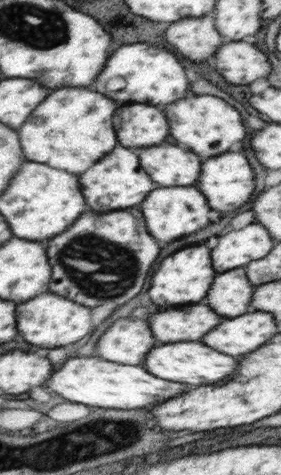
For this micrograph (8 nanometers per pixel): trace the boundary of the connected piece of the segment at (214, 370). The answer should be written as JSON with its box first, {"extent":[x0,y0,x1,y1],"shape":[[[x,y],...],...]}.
{"extent":[140,342,236,386],"shape":[[[174,342],[174,344],[153,347],[145,354],[145,360],[140,366],[149,373],[152,370],[152,374],[156,374],[158,378],[168,378],[170,382],[202,386],[202,384],[212,384],[230,376],[236,370],[236,360],[208,346],[202,346],[200,342]]]}

